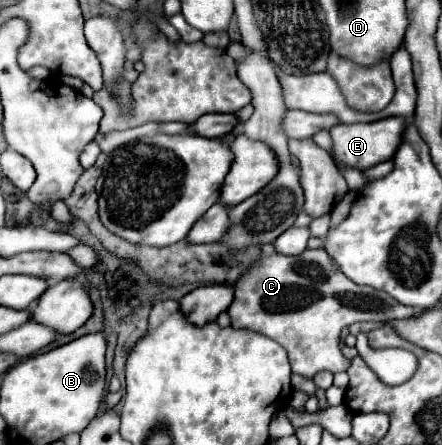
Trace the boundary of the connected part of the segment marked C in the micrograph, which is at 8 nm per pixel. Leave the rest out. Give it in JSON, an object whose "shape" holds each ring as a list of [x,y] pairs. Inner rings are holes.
{"shape":[[[273,244],[261,246],[261,262],[249,270],[235,286],[235,298],[229,306],[231,326],[239,330],[253,330],[279,342],[291,362],[291,370],[305,378],[313,378],[321,370],[343,372],[349,360],[339,350],[341,332],[355,322],[391,322],[415,316],[415,308],[405,306],[369,286],[359,286],[349,280],[329,254],[319,250],[305,250],[299,256],[283,256],[273,250]]]}

